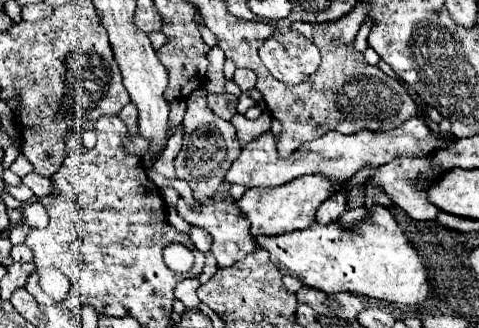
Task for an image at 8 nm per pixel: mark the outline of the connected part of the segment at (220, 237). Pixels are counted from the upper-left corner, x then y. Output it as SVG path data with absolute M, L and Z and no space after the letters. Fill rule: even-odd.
M180 197L176 203L176 211L184 221L188 221L194 227L204 229L212 237L212 253L218 259L218 267L228 267L230 263L246 257L248 253L256 249L256 241L250 237L250 221L246 221L238 213L238 207L234 205L234 201L214 201L208 205L196 203L192 207L192 205L186 205L184 199Z

